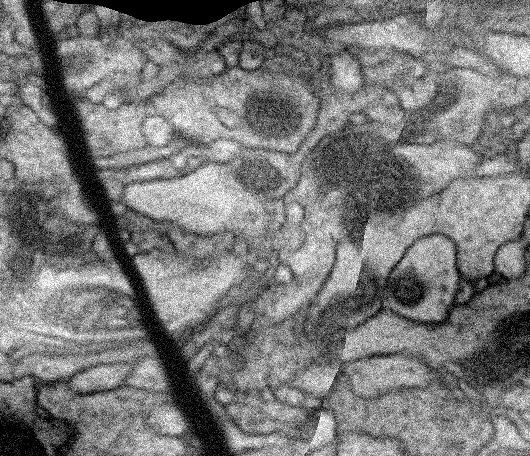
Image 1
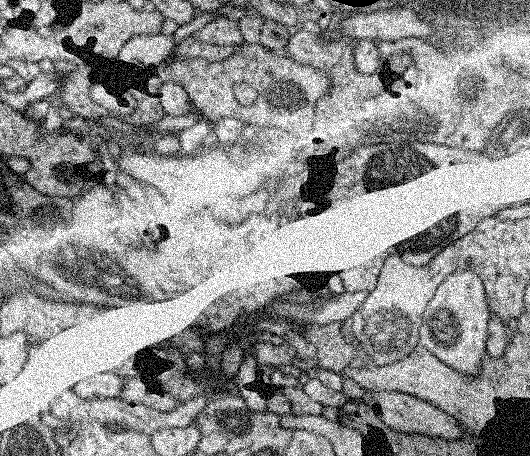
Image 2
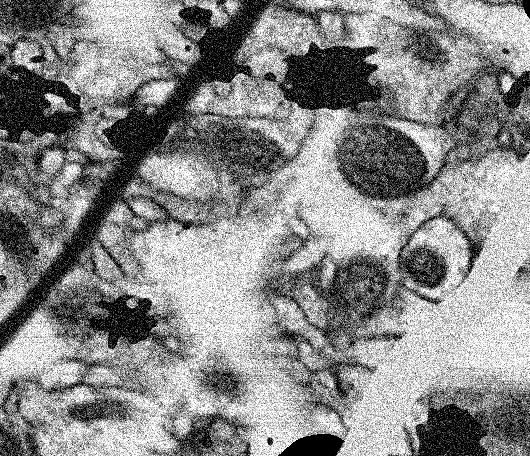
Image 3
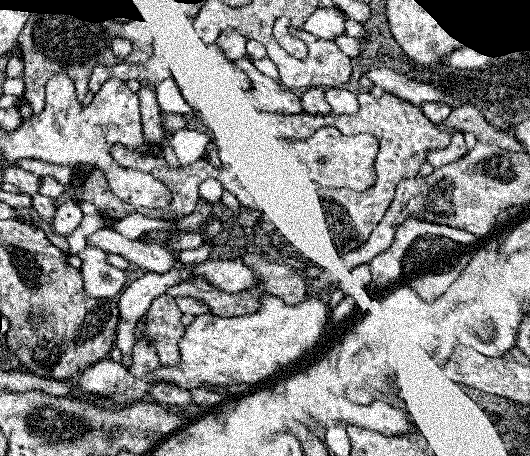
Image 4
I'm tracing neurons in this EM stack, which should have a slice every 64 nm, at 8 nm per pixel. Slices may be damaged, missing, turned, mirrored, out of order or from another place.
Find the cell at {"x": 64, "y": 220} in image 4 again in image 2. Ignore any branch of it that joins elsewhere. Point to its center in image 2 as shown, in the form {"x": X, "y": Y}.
{"x": 37, "y": 112}

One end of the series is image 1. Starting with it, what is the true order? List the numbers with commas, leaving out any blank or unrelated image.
1, 2, 3, 4

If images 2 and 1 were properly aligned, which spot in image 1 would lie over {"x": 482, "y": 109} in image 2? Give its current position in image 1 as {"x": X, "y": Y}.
{"x": 462, "y": 106}

